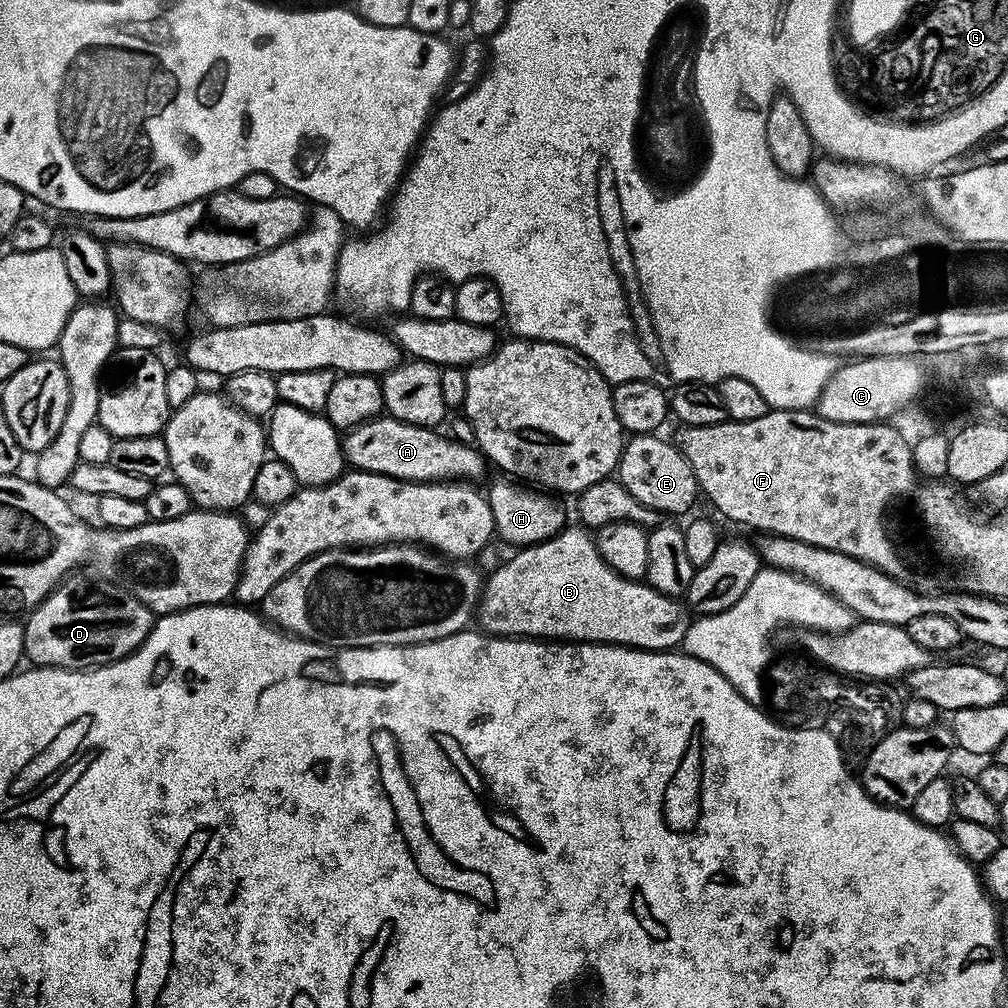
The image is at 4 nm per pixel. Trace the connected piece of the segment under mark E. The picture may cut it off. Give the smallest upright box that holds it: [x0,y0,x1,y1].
[618,434,701,518]

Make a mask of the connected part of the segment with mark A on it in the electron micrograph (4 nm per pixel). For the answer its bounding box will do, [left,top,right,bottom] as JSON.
[343,414,484,482]

